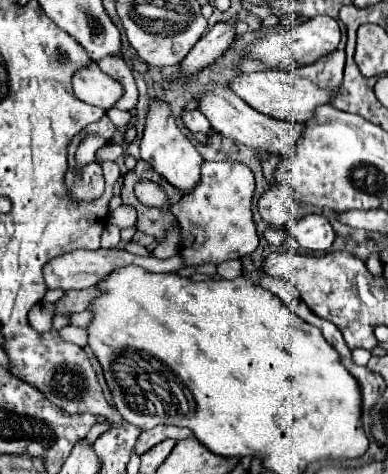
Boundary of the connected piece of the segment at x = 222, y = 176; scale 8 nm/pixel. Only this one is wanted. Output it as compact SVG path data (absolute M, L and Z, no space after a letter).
M204 161L202 179L198 187L184 195L182 201L170 207L178 223L182 225L180 255L188 265L198 263L220 265L228 259L240 259L250 255L258 247L256 225L252 221L252 195L254 195L254 175L238 161Z

